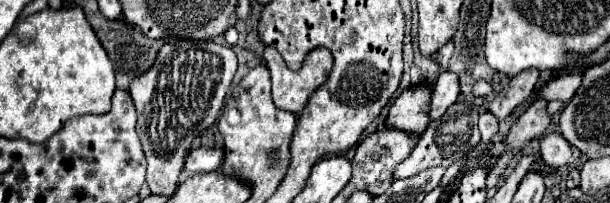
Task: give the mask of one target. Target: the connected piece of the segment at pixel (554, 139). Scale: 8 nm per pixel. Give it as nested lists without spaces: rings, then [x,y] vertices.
[[[548,132],[542,136],[540,140],[540,154],[542,154],[542,160],[552,166],[552,168],[558,168],[558,166],[564,166],[572,154],[570,150],[570,144],[568,140],[558,134],[558,132]]]

